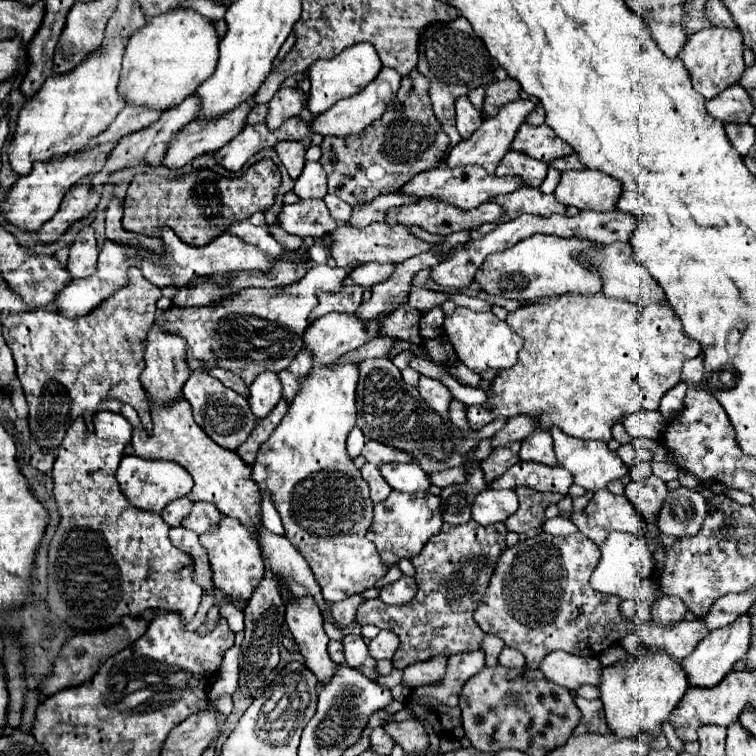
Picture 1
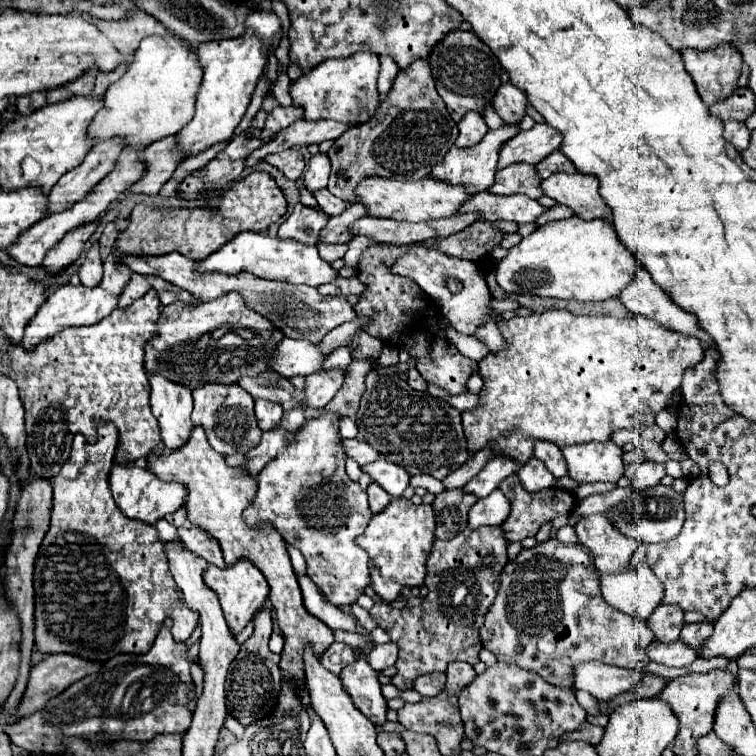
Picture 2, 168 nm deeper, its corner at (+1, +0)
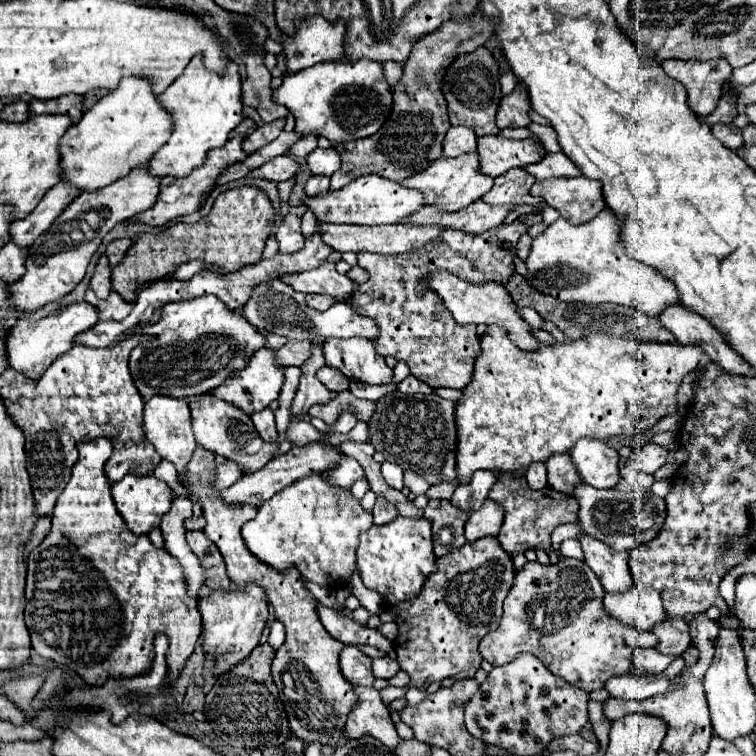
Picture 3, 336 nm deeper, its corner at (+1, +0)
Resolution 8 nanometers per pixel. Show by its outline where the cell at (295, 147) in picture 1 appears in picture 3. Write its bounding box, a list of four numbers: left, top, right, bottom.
[249,155,299,183]

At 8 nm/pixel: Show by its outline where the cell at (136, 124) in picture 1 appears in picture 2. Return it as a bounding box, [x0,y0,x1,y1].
[47,139,121,215]

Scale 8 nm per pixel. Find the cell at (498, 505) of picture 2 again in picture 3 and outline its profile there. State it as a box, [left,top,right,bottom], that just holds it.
[465,499,505,541]

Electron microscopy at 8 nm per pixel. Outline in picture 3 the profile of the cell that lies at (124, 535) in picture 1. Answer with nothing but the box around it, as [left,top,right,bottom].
[25,437,201,685]

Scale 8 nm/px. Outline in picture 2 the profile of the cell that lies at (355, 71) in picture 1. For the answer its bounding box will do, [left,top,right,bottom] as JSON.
[289,51,381,127]

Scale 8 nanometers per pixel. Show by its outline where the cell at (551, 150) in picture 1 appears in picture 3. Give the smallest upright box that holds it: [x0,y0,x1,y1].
[477,135,545,177]

